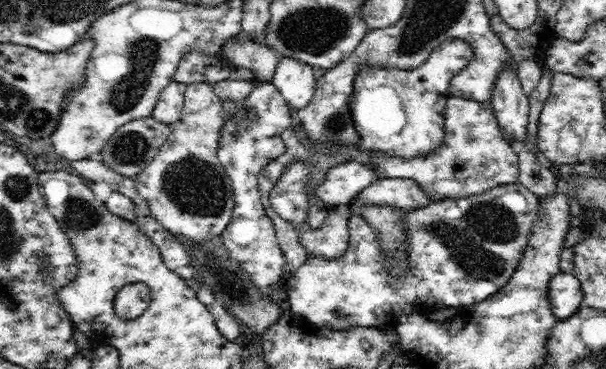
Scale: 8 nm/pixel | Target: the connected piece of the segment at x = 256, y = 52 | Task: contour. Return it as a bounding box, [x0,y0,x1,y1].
[218,35,279,83]

